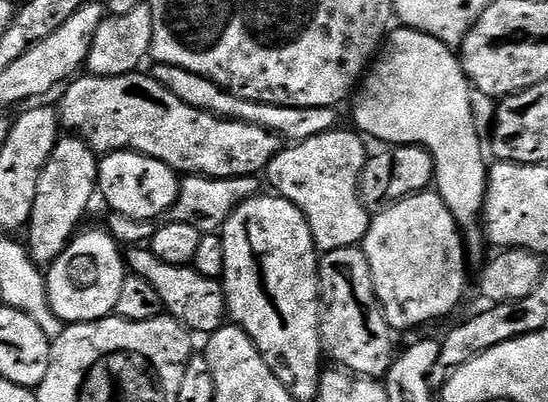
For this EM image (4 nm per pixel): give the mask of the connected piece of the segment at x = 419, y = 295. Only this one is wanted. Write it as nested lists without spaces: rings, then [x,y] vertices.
[[[436,190],[420,191],[417,195],[409,195],[405,199],[386,207],[384,211],[378,211],[372,216],[369,228],[365,234],[363,250],[367,257],[367,265],[371,265],[371,281],[375,285],[375,293],[383,313],[387,317],[387,325],[392,327],[394,332],[409,331],[412,327],[421,327],[424,323],[433,323],[436,319],[445,319],[461,303],[465,295],[465,259],[467,260],[467,244],[463,238],[462,228],[458,227],[451,209],[441,200]]]

